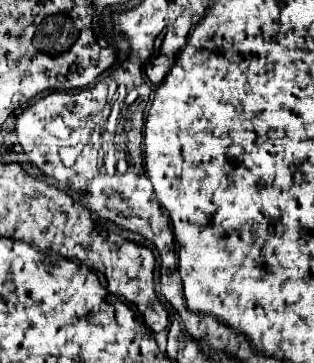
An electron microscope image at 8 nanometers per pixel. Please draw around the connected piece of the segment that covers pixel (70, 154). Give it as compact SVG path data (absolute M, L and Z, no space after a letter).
M73 143L73 145L65 145L65 147L61 147L59 149L59 157L63 155L63 165L65 167L75 167L77 163L79 163L79 159L81 159L81 155L83 155L83 143Z

